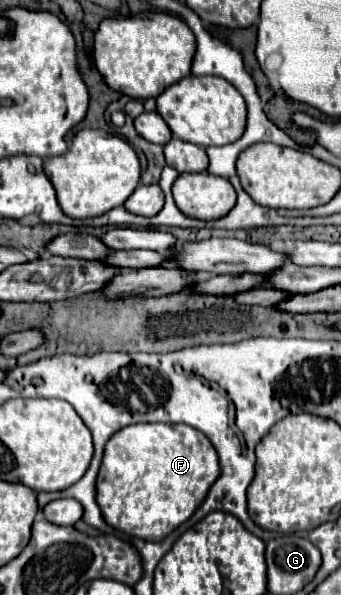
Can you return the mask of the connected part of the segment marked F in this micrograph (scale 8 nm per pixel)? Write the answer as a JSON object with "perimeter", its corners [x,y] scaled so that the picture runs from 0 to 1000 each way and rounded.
{"perimeter":[[[399,711],[340,724],[305,755],[299,782],[282,802],[282,845],[299,859],[305,876],[405,906],[475,909],[499,892],[551,876],[581,849],[610,832],[622,812],[645,798],[639,765],[610,734],[557,714],[516,711]]]}

